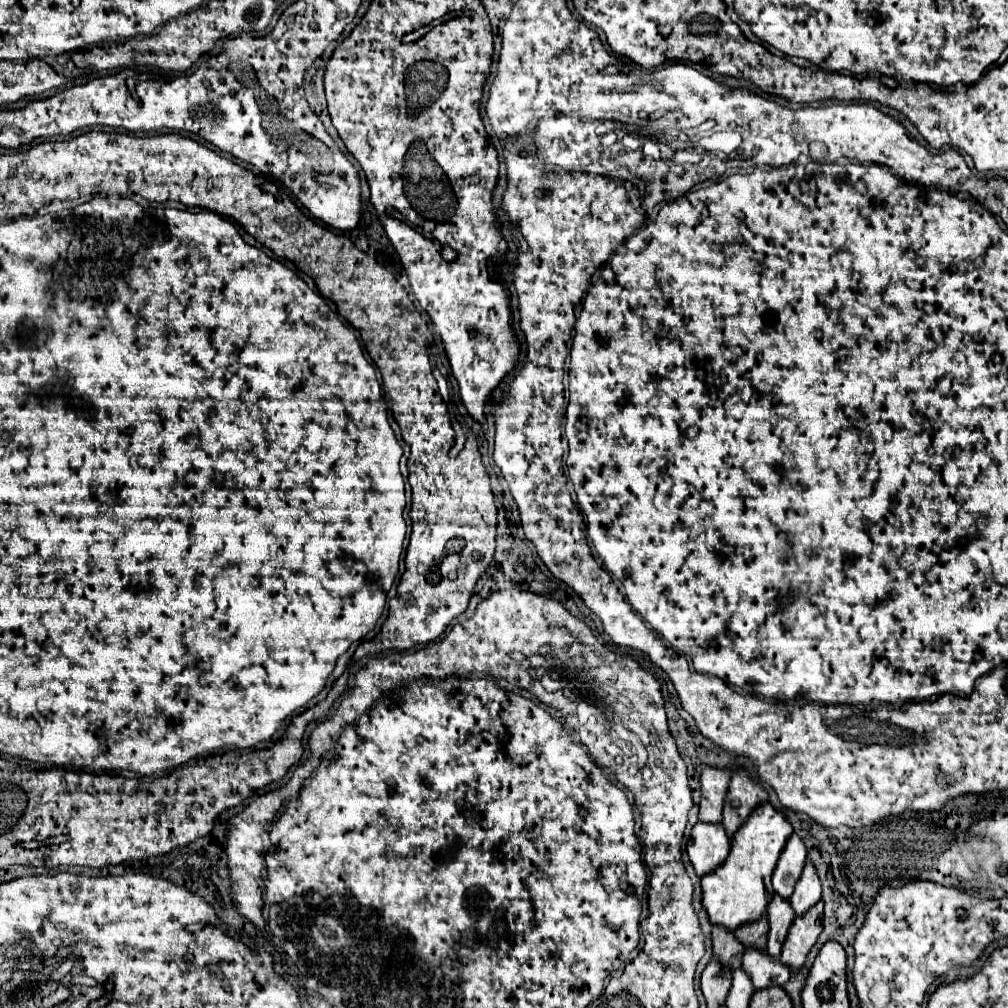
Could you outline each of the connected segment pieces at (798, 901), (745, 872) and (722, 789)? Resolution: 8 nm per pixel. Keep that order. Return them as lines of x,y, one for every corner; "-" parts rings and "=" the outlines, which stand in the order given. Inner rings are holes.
806,858
802,876
800,876
800,880
796,882
794,894
790,896
790,904
792,904
794,912
796,912
796,916
802,916
810,906
814,906
814,904
820,900
820,894
822,894
820,878
818,878
818,874
816,874
816,868
814,868
812,860
=
770,802
760,804
760,808
756,808
756,812
742,824
740,834
736,832
736,836
732,836
728,860
724,860
724,864
720,864
710,874
702,876
702,904
712,924
736,930
738,926
754,922
764,914
768,902
774,896
770,878
790,834
790,822
778,810
774,810
=
704,768
700,776
700,822
710,822
718,824
722,822
722,806
724,798
728,792
728,782
730,782
730,770
728,768

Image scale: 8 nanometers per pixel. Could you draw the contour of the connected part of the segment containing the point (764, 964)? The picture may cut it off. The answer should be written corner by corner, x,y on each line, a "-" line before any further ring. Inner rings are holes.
748,948
742,960
742,968
750,974
756,990
768,986
784,986
790,978
790,968
780,960
772,960
766,950
756,952
756,948

